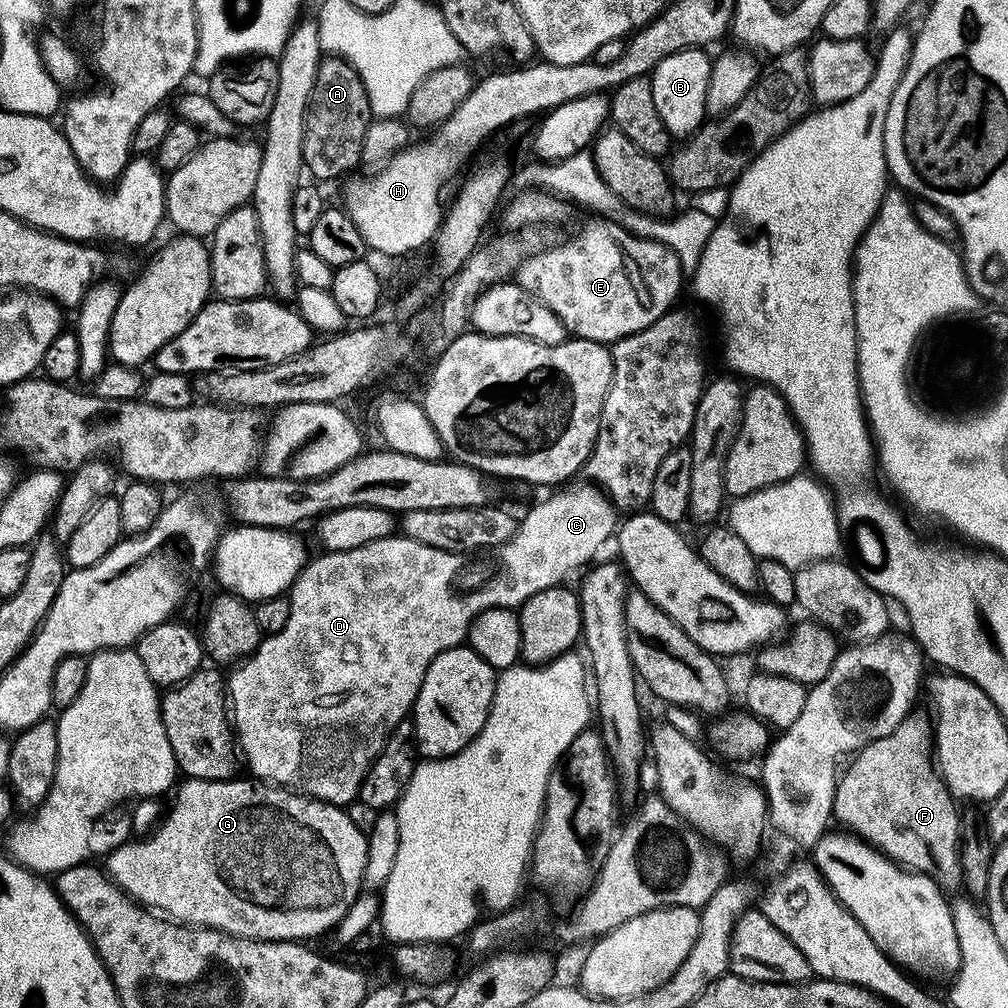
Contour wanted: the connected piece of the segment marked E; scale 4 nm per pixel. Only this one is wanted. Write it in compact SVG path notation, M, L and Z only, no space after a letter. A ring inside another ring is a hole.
M617 221L592 224L582 229L573 240L557 248L552 247L545 247L543 251L529 256L516 269L514 283L542 301L575 339L611 345L652 325L677 303L676 298L682 288L682 266L678 252L656 240L633 235Z

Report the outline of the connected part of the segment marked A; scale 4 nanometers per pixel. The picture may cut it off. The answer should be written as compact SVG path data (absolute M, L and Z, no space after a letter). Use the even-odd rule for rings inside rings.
M325 55L318 66L318 78L314 78L314 90L304 119L302 158L307 175L309 172L316 180L336 180L359 169L362 142L373 119L370 98L358 70L340 56Z

